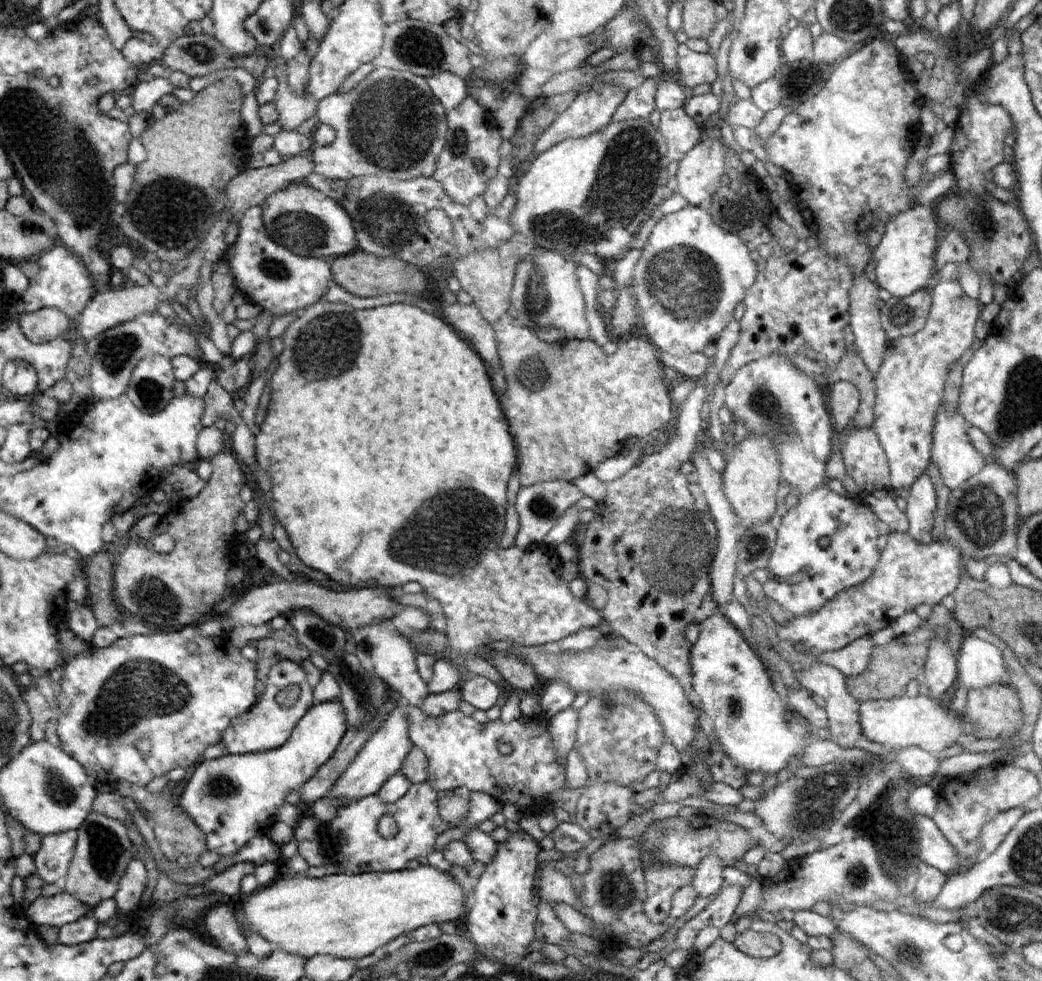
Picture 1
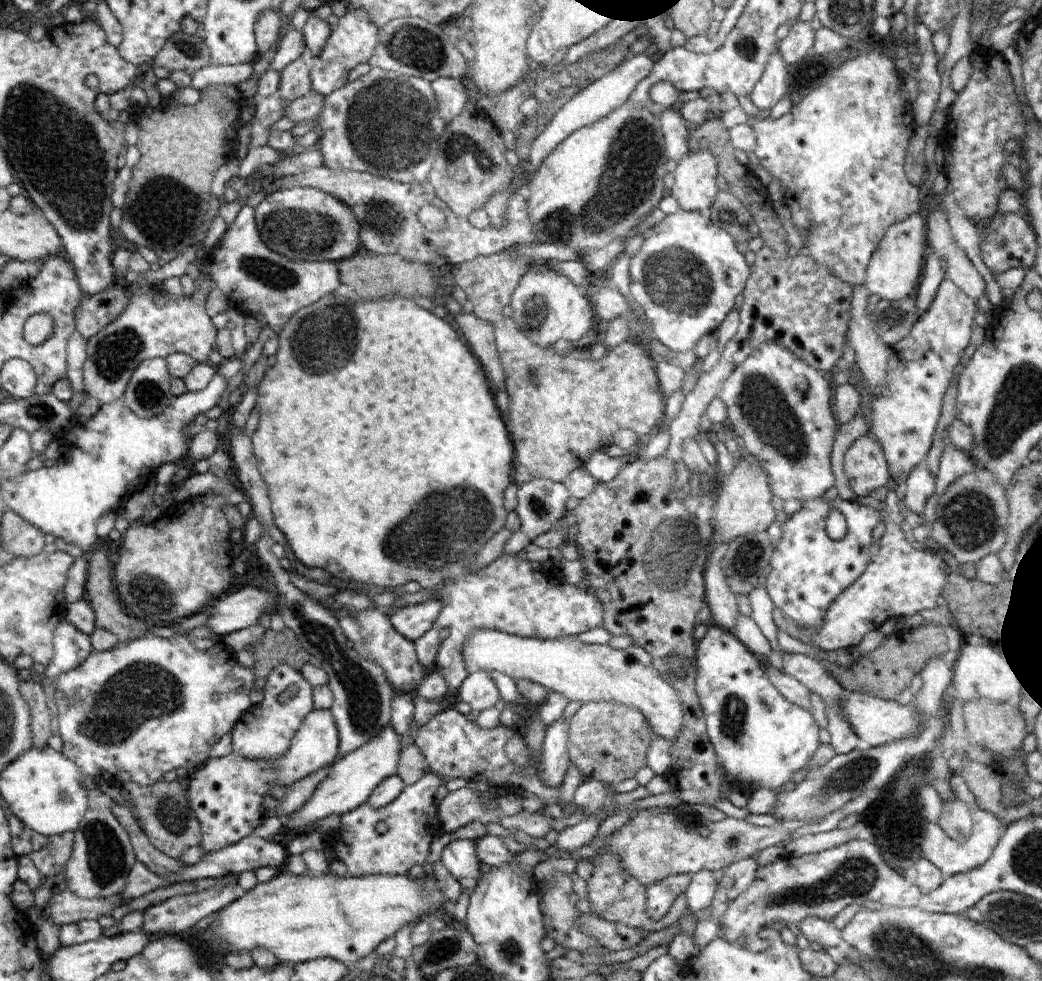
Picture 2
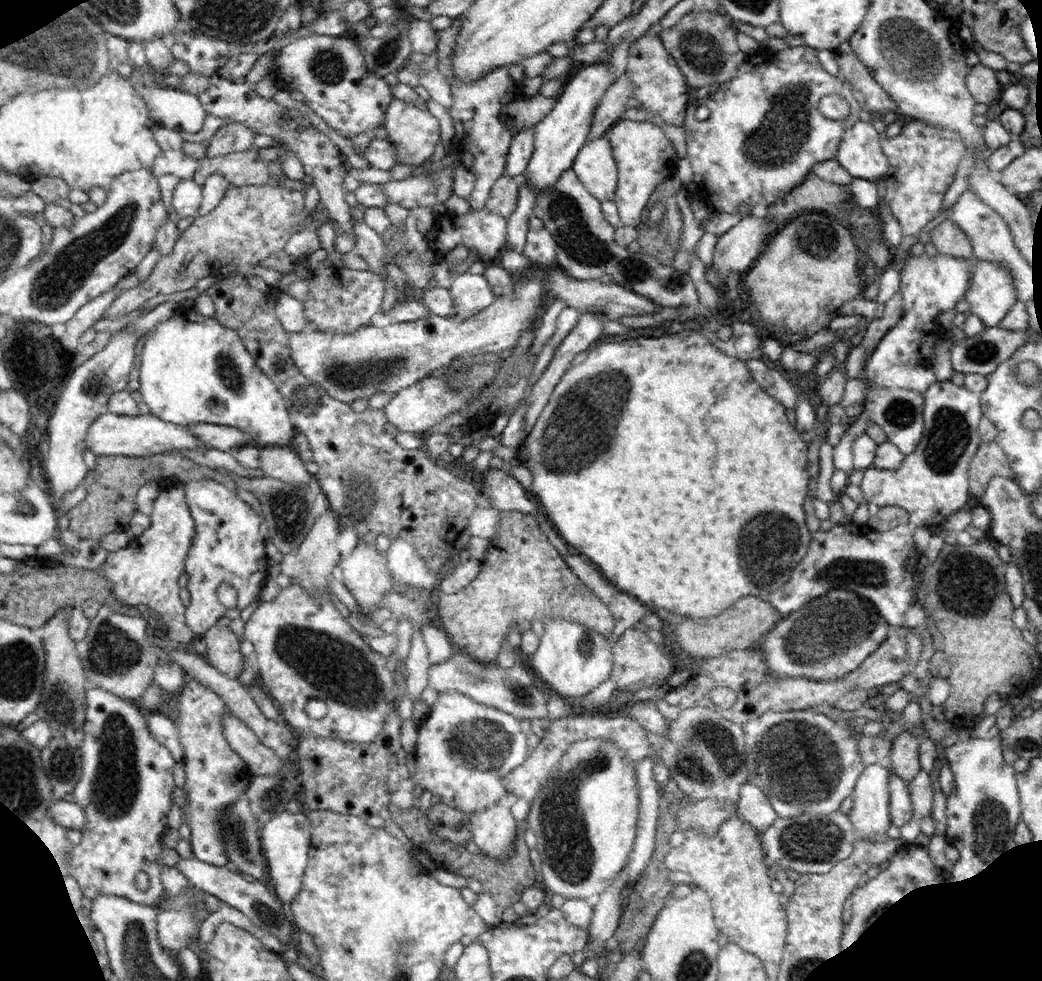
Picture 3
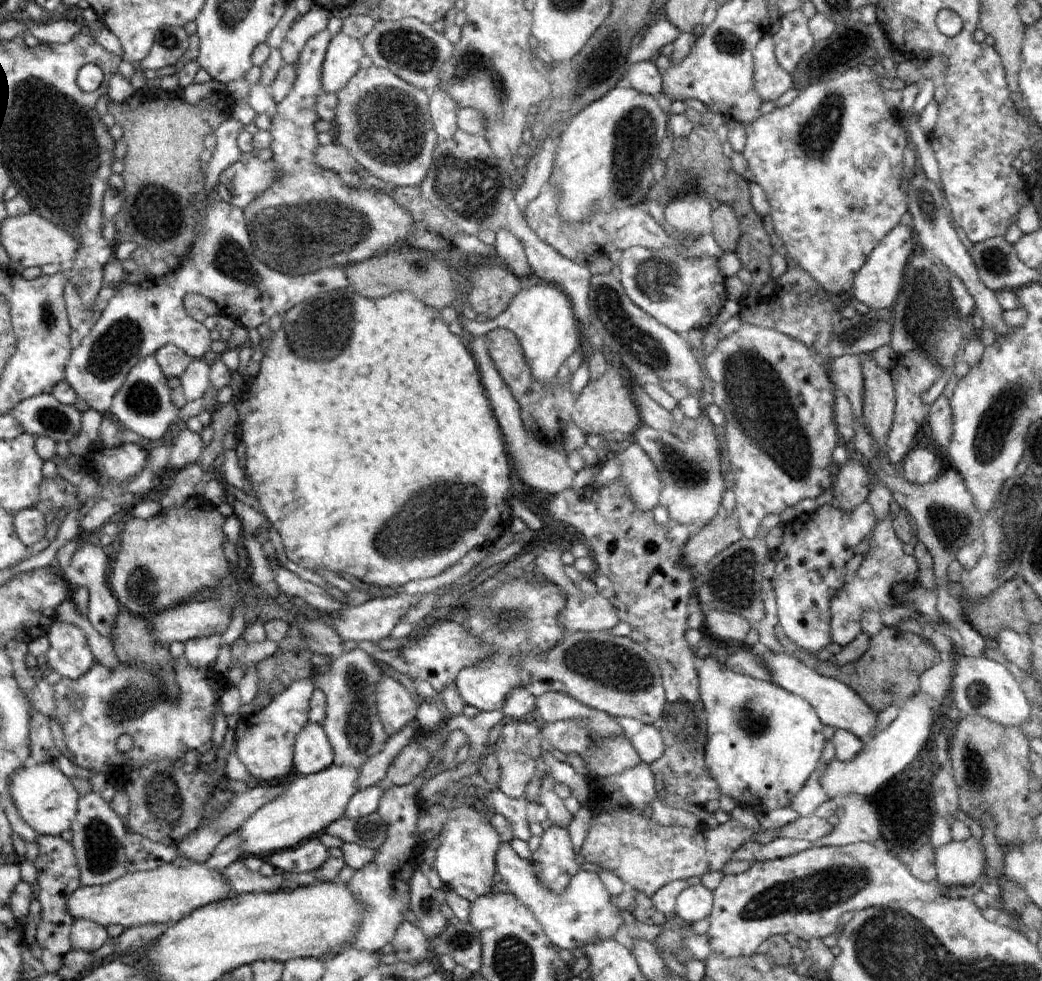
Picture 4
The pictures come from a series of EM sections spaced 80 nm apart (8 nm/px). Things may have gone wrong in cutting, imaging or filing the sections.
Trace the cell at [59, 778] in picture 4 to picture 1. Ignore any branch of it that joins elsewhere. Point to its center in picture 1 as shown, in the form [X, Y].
[45, 790]

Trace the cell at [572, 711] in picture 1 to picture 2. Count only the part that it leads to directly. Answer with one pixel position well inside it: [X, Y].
[555, 754]

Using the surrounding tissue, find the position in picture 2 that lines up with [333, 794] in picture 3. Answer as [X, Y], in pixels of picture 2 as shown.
[822, 298]

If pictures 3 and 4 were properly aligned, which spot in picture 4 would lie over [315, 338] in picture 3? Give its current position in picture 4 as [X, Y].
[641, 717]

